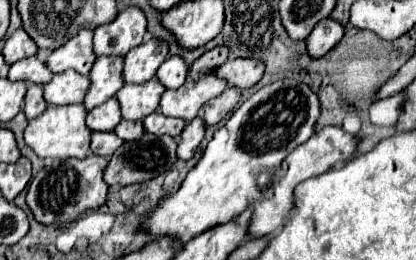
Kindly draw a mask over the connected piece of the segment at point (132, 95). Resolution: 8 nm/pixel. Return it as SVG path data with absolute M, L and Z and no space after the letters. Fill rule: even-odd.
M152 78L146 84L126 84L116 92L116 98L120 102L122 118L124 120L142 120L148 114L152 114L158 108L160 96L164 94L164 86Z

